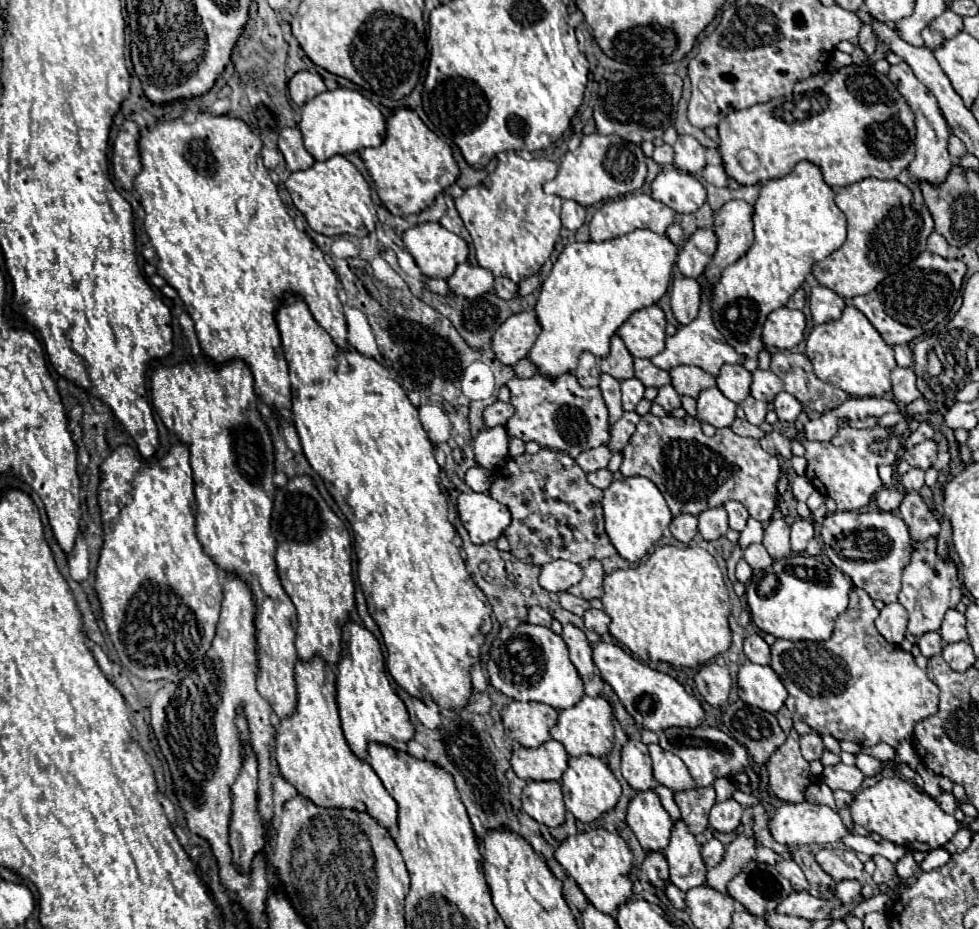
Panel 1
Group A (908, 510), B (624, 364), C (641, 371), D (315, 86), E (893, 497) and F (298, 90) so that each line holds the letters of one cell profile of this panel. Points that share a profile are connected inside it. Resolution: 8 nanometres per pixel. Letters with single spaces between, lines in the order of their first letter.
A
B
C
D F
E

